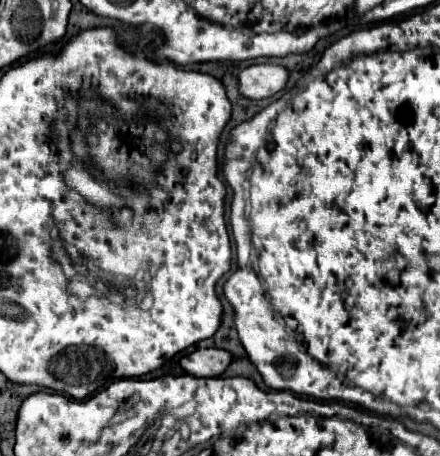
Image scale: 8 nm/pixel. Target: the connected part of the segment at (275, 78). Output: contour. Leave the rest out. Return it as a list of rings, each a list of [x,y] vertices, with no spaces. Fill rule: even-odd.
[[[254,64],[238,74],[238,92],[244,98],[262,100],[270,98],[284,88],[288,80],[288,70],[276,64]]]

